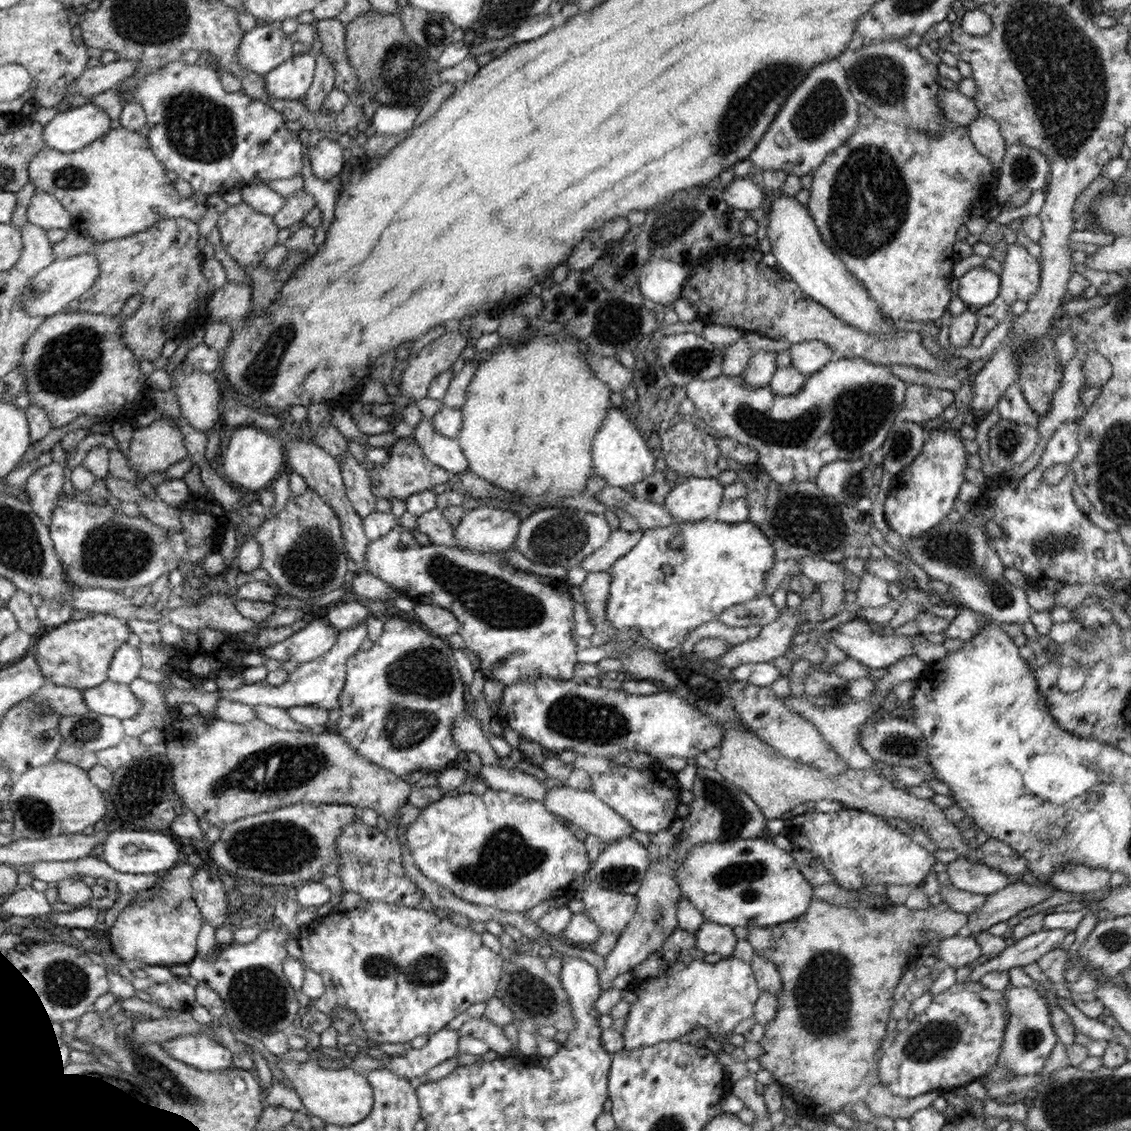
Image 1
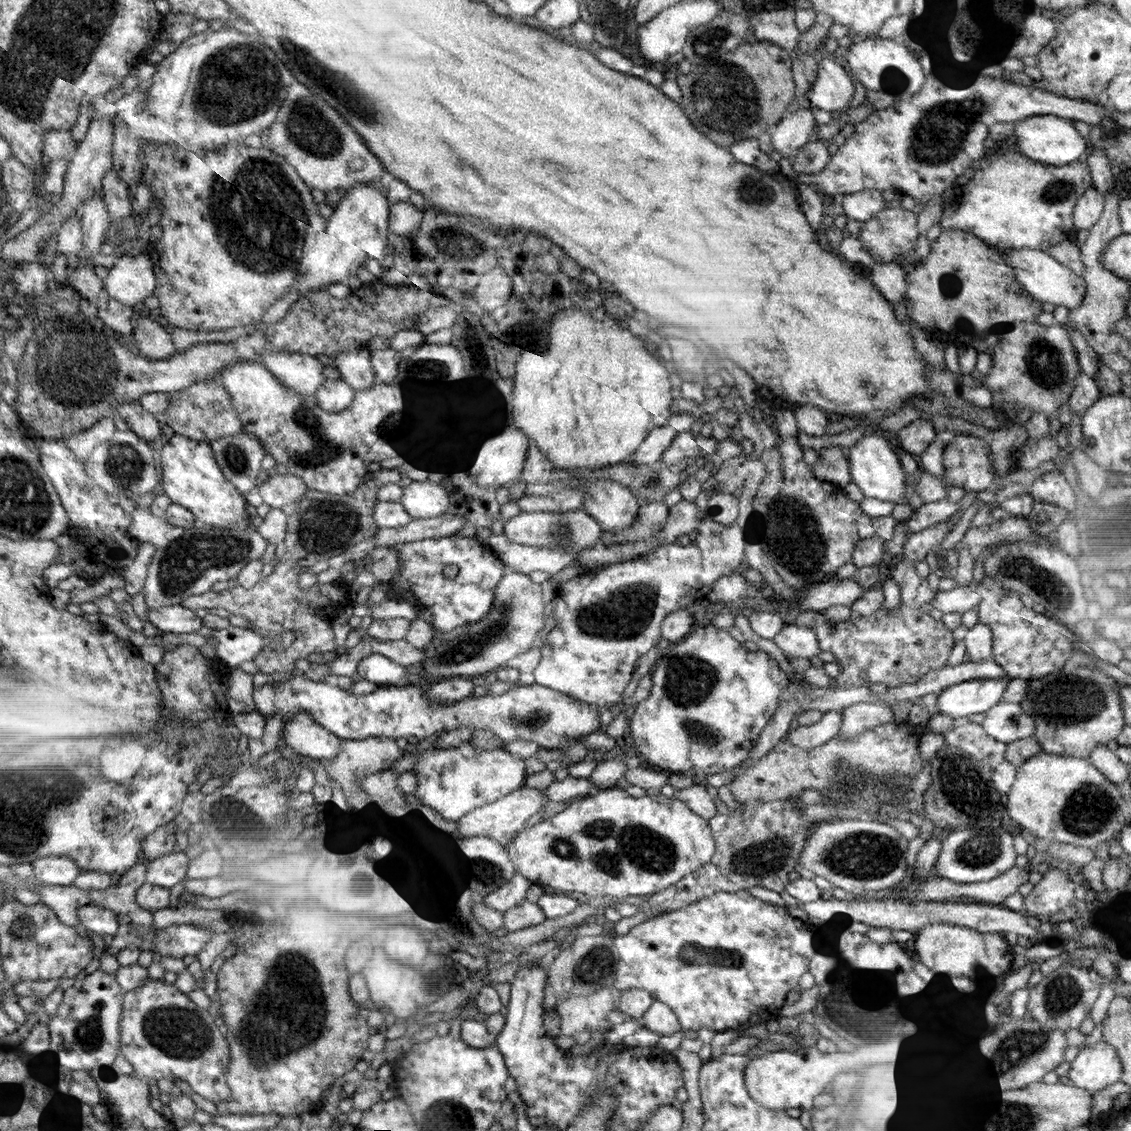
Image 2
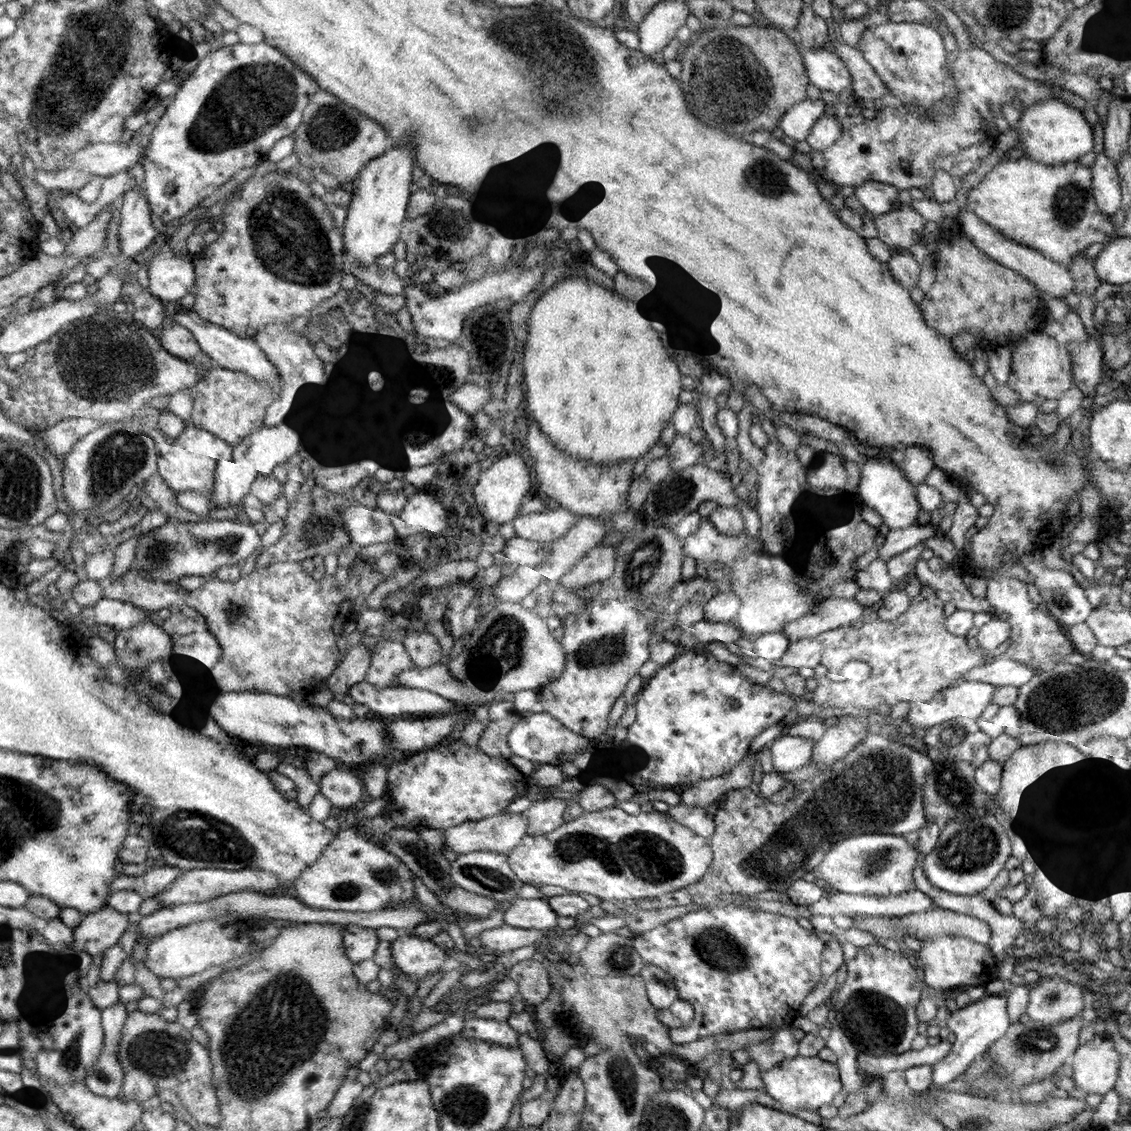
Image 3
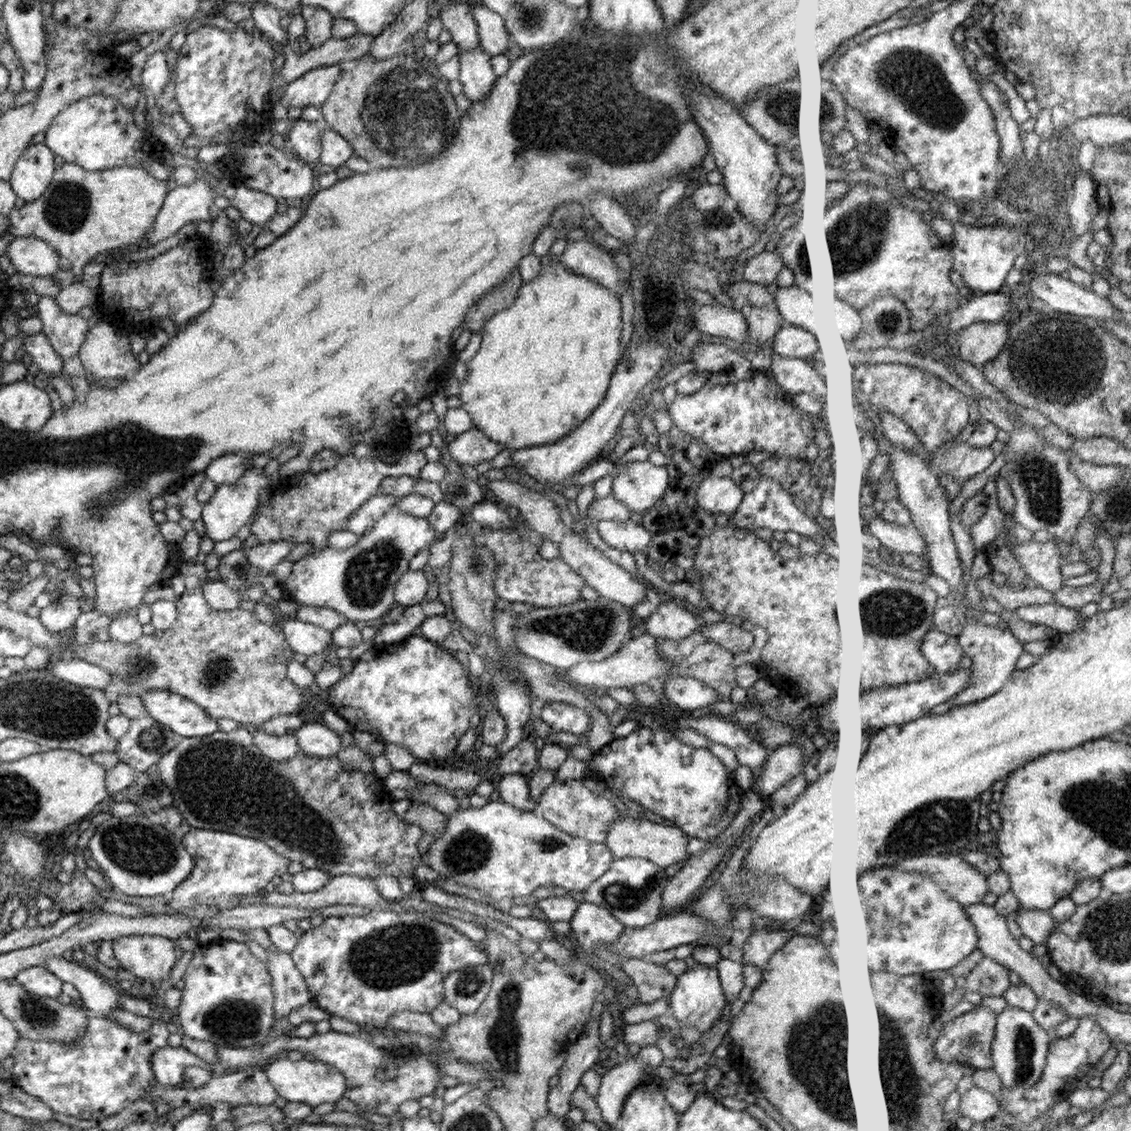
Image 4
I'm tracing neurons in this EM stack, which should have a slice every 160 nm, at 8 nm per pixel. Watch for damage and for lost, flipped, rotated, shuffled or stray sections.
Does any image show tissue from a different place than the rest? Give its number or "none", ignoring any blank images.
none

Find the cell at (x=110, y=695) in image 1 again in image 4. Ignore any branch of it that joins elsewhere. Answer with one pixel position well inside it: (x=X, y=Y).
(x=173, y=710)

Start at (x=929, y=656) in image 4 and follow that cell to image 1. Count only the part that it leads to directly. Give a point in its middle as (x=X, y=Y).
(x=857, y=639)

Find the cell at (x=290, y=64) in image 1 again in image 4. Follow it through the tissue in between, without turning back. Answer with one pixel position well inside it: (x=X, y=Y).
(x=311, y=91)

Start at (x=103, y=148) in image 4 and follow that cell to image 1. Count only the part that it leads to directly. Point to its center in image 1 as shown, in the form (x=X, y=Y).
(x=74, y=130)

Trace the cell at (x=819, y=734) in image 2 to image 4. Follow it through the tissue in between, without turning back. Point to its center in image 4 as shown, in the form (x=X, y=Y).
(x=316, y=740)

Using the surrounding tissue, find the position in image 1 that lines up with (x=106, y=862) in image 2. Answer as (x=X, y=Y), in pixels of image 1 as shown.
(x=1046, y=875)

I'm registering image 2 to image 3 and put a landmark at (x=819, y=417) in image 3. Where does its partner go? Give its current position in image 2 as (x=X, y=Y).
(x=810, y=413)

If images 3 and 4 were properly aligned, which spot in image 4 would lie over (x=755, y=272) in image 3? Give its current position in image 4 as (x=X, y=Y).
(x=380, y=287)

